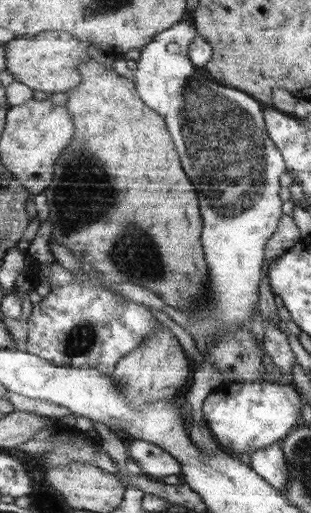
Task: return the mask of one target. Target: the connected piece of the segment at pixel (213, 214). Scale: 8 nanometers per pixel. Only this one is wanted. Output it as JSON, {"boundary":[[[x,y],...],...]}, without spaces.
{"boundary":[[[193,17],[182,19],[170,30],[157,34],[150,44],[140,50],[141,57],[138,59],[138,69],[133,71],[133,80],[141,99],[164,115],[168,131],[179,149],[183,167],[201,195],[201,213],[205,215],[201,239],[209,270],[208,295],[214,298],[208,301],[209,305],[192,314],[171,306],[164,306],[162,311],[192,336],[198,351],[206,359],[209,346],[215,342],[219,332],[233,326],[249,325],[259,305],[266,249],[269,240],[280,227],[280,219],[284,217],[283,199],[279,195],[279,189],[281,176],[287,173],[287,167],[281,150],[267,132],[265,105],[244,91],[215,83],[215,79],[207,80],[207,77],[199,74],[199,69],[189,57],[189,46],[198,35],[200,33]]]}

